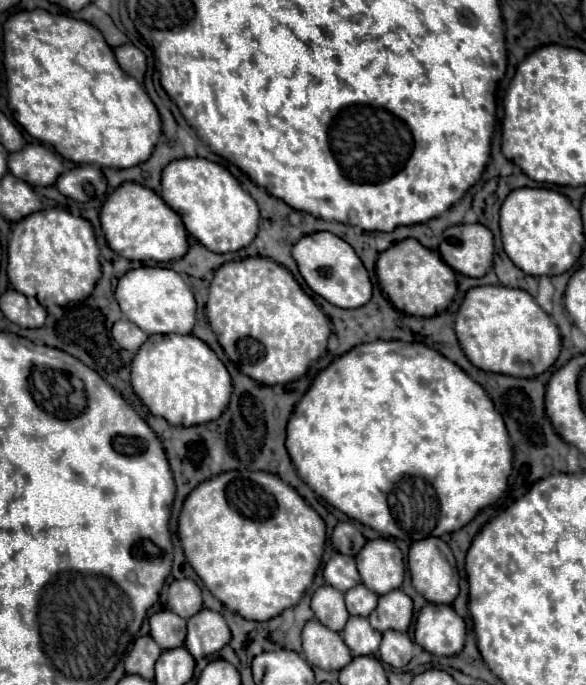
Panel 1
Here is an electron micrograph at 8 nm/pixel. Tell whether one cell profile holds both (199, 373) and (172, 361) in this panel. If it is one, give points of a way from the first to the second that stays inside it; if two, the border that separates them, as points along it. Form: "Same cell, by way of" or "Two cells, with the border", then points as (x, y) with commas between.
Same cell, by way of (197, 366), (176, 369)

